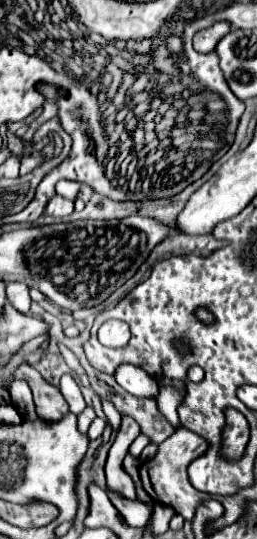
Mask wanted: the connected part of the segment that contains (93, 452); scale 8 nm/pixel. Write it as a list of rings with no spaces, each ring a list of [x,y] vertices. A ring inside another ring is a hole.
[[[96,439],[90,443],[88,453],[78,469],[78,513],[76,519],[80,519],[80,523],[84,523],[86,515],[88,515],[88,487],[98,485],[98,487],[106,487],[106,477],[104,472],[104,463],[106,463],[106,451],[109,451],[114,440],[110,440],[107,444],[102,443],[102,439]]]

